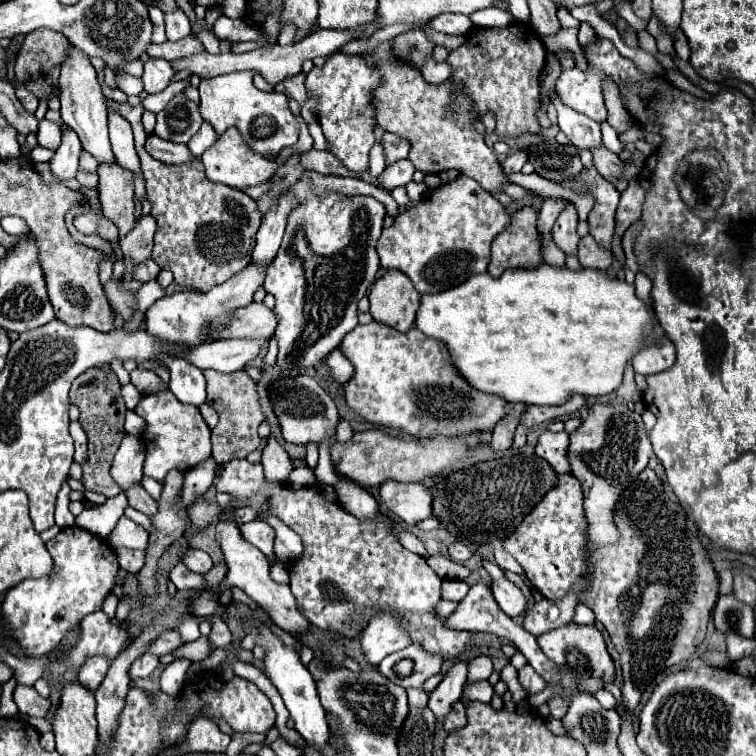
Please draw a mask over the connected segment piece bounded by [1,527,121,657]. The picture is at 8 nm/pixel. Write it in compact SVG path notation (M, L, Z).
M81 527L63 529L47 543L47 551L53 557L51 573L21 581L7 593L1 607L9 633L33 657L55 649L65 633L77 627L85 615L101 611L105 599L117 585L117 573L121 569L111 545Z

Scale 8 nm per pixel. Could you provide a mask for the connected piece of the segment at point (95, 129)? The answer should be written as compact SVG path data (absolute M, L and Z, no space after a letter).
M71 47L69 59L61 65L59 99L61 99L61 119L67 127L71 127L79 135L83 149L91 153L99 165L115 163L115 155L107 135L107 107L105 107L107 99L101 93L97 71L89 63L89 57L81 53L77 47Z

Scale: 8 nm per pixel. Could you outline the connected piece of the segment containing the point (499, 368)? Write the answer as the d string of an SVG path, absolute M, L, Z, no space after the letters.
M543 263L541 269L531 269L531 271L523 271L523 269L511 269L505 271L501 277L491 277L489 273L483 275L471 275L465 283L441 291L441 293L427 293L421 297L421 305L417 311L417 319L415 319L415 327L425 333L427 337L439 341L445 345L445 349L449 351L451 363L457 369L457 373L477 391L481 393L489 393L489 395L499 395L501 399L505 399L507 403L525 403L525 405L559 405L565 403L573 393L579 393L583 397L599 397L599 395L607 395L613 393L621 381L623 381L623 371L625 371L625 363L645 345L653 343L655 339L663 337L663 329L659 327L655 315L651 315L651 307L647 307L641 299L637 299L635 295L635 287L625 283L625 281L617 281L617 279L609 279L605 273L601 271L591 271L591 269L583 269L579 273L565 269L555 269L547 263Z

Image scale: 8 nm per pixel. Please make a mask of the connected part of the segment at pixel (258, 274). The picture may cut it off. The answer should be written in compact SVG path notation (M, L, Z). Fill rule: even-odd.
M249 263L243 271L233 275L229 281L225 281L219 287L213 287L207 293L197 293L197 291L181 291L173 295L165 295L159 301L155 301L147 313L145 313L145 327L151 331L151 335L159 339L167 339L169 343L199 343L207 341L207 323L215 325L227 325L229 323L229 311L237 307L247 307L253 301L253 293L257 287L263 285L265 275L267 275L269 263Z

